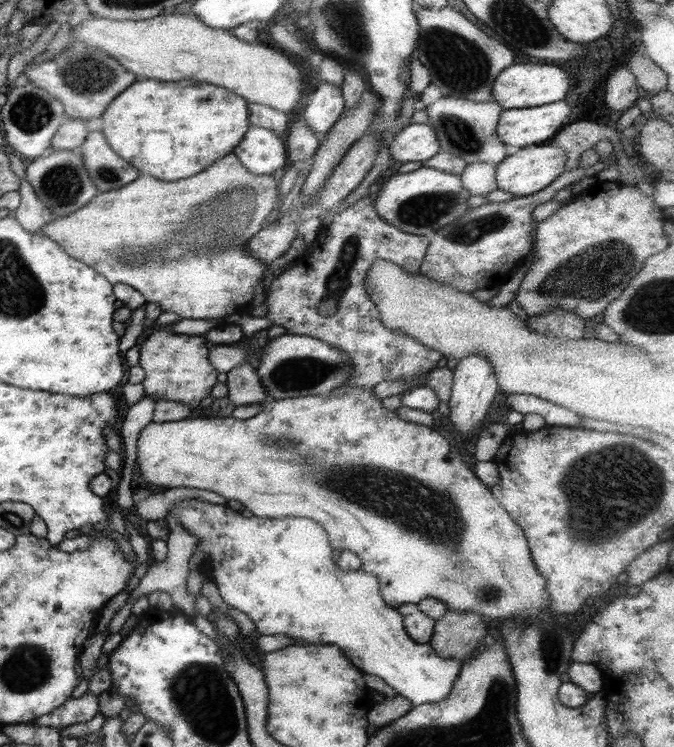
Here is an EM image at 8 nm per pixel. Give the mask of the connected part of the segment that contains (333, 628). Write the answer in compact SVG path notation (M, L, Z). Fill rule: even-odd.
M198 498L180 500L180 502L176 502L171 511L176 512L180 516L179 524L181 527L188 534L198 539L196 552L201 552L205 559L205 567L201 571L205 573L207 578L216 583L220 596L228 606L238 608L240 612L248 614L256 625L256 631L261 635L277 636L280 634L280 636L288 636L290 639L303 641L307 644L336 645L358 670L366 674L372 674L375 677L383 678L388 686L394 688L398 695L407 698L414 706L443 701L451 693L454 681L458 678L458 674L460 674L462 662L453 658L442 658L441 655L434 652L430 643L418 644L410 639L404 627L403 616L397 609L391 609L384 602L376 575L366 574L364 570L344 572L344 570L340 570L334 564L334 558L332 558L333 550L332 546L330 546L330 540L328 540L328 534L322 530L322 526L318 526L318 522L314 522L310 518L294 518L294 516L290 516L290 518L274 518L274 520L270 520L270 518L256 518L256 516L244 518L244 516L240 516L238 512L234 512L227 505L210 504L210 502L198 500Z

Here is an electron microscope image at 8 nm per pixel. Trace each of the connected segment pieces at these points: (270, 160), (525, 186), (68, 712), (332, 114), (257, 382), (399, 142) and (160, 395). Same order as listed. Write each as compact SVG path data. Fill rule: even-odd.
M250 126L233 154L254 174L272 174L286 164L286 143L273 130Z
M550 143L525 147L496 165L497 188L517 197L537 193L550 186L564 172L566 160L566 150Z
M84 693L80 698L68 698L62 706L58 706L44 716L35 718L34 725L61 729L76 723L92 721L99 713L98 696Z
M321 82L313 92L312 103L304 105L301 113L312 131L321 132L326 136L344 110L345 100L342 89L334 84Z
M243 362L232 367L226 376L228 396L236 407L260 405L270 400L256 369L250 363Z
M427 123L406 125L389 146L392 163L424 162L441 151L438 137Z
M171 326L156 328L141 342L139 365L145 372L141 382L146 396L153 401L168 399L192 408L210 401L211 388L218 381L219 372L210 364L208 342L203 335L181 335Z

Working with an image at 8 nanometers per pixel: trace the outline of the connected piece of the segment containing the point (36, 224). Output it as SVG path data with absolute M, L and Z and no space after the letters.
M27 180L21 181L18 191L21 194L21 203L15 210L15 219L24 230L32 234L42 233L43 226L53 222L55 216L38 200L34 187Z

